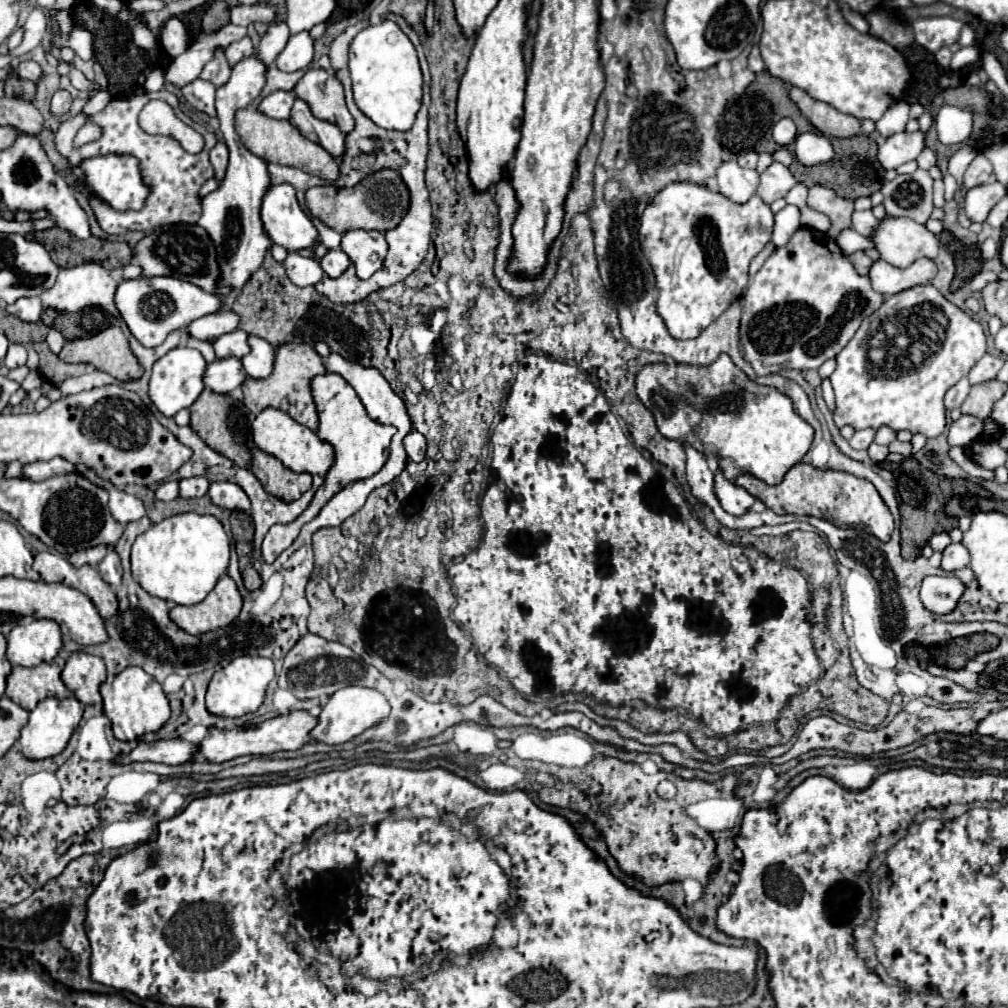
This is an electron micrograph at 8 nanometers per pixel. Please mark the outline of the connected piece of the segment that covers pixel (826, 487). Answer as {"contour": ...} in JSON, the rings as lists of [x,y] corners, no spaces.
{"contour":[[[796,463],[786,473],[780,485],[770,487],[764,481],[746,473],[736,479],[736,485],[744,487],[750,495],[760,499],[774,513],[812,515],[812,517],[822,517],[826,521],[832,521],[836,525],[866,525],[870,527],[872,535],[876,535],[880,541],[888,541],[894,531],[892,513],[882,501],[876,487],[870,481],[854,477],[844,471],[830,471],[830,469],[818,469],[808,463]]]}

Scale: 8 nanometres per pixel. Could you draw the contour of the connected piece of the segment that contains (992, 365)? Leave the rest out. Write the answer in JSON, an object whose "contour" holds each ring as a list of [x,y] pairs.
{"contour":[[[984,355],[974,367],[972,367],[972,371],[970,371],[970,375],[968,375],[968,379],[970,379],[970,383],[972,385],[976,385],[976,383],[984,383],[984,381],[990,381],[990,379],[994,379],[996,375],[998,375],[998,371],[1000,371],[1000,367],[1002,367],[1002,359],[998,359],[998,357],[992,357],[992,355]]]}

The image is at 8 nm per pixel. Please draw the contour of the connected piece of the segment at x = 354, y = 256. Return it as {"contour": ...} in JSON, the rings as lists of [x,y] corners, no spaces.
{"contour":[[[346,231],[342,251],[350,257],[360,279],[370,279],[384,263],[386,239],[382,231]]]}

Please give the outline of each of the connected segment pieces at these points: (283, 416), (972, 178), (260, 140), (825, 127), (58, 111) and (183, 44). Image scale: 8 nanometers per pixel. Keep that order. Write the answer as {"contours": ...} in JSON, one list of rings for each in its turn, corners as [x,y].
{"contours":[[[[264,409],[254,421],[252,421],[252,437],[254,443],[264,451],[280,459],[288,469],[296,473],[310,473],[310,475],[326,475],[326,471],[334,465],[334,447],[330,443],[318,439],[314,431],[294,421],[288,413],[280,409]]],[[[978,153],[964,173],[966,189],[972,189],[972,187],[984,185],[984,183],[994,183],[994,181],[996,181],[996,177],[992,171],[992,163],[982,153]]],[[[246,107],[246,109],[236,111],[236,131],[242,137],[242,143],[264,161],[298,167],[306,173],[312,173],[312,175],[328,179],[328,181],[336,181],[340,175],[340,167],[338,167],[336,159],[318,143],[312,143],[306,137],[302,137],[300,131],[290,121],[278,121],[278,119],[272,119],[264,113],[260,113],[254,107]]],[[[792,87],[790,99],[798,105],[800,113],[826,137],[854,137],[860,133],[860,121],[852,115],[844,115],[834,107],[812,99],[806,91]]],[[[56,91],[52,95],[52,103],[50,103],[50,113],[54,117],[60,117],[64,113],[70,111],[70,105],[72,105],[72,97],[66,93],[66,91]]],[[[172,17],[164,29],[162,29],[162,47],[166,55],[178,57],[186,47],[188,47],[188,37],[186,37],[186,27],[180,19]]]]}

